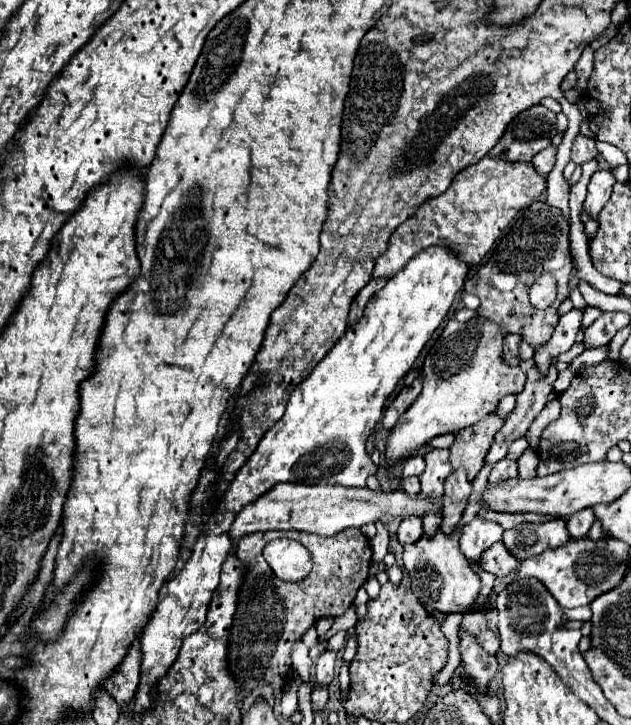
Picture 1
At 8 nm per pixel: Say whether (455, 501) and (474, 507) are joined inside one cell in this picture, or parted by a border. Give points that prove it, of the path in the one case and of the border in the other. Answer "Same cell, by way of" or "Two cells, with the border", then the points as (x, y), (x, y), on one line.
Two cells, with the border (440, 530), (445, 533), (452, 533), (458, 527), (473, 490), (472, 483)

